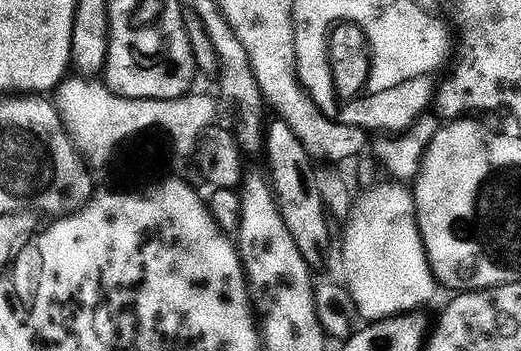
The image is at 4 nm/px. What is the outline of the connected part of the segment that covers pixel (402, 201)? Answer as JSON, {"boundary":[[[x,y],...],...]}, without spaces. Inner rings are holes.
{"boundary":[[[376,183],[371,192],[371,233],[367,233],[367,245],[359,245],[359,253],[345,249],[341,255],[346,287],[355,300],[358,316],[367,323],[422,310],[437,290],[417,223],[414,192],[399,183],[388,184]]]}

